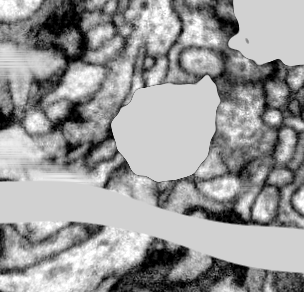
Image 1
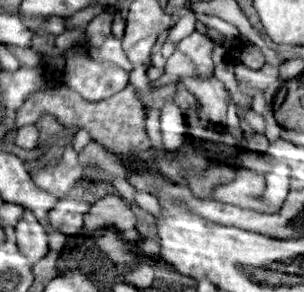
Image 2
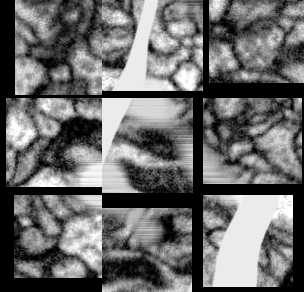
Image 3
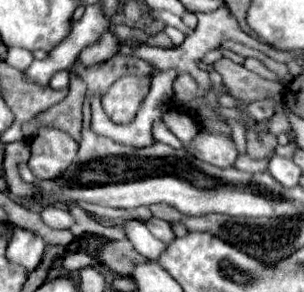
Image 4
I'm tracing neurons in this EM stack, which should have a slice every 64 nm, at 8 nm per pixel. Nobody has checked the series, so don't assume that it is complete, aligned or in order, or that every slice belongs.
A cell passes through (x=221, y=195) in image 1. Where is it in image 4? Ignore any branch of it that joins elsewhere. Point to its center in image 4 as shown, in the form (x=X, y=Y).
(x=58, y=218)

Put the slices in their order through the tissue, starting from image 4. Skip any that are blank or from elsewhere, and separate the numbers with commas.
4, 3, 2, 1

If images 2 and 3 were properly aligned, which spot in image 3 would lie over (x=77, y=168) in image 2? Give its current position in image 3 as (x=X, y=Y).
(x=290, y=54)

